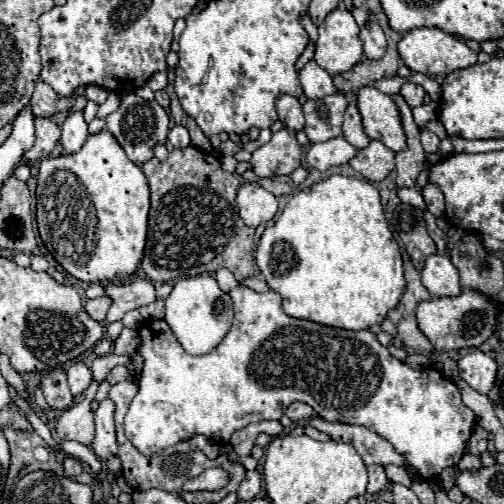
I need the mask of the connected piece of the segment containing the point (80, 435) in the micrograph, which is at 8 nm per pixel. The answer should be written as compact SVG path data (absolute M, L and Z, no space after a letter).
M92 382L86 390L86 398L80 404L64 410L56 418L56 434L62 440L76 440L80 444L90 444L94 438L94 414L90 402L98 392L98 382Z

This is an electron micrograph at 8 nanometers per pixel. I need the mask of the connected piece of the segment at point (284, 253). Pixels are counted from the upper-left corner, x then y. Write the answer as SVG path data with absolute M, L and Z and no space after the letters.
M334 174L290 198L282 216L264 230L256 248L256 262L268 286L282 296L288 316L346 330L366 330L380 324L388 310L398 306L406 286L402 256L388 230L378 190L366 180L342 174Z

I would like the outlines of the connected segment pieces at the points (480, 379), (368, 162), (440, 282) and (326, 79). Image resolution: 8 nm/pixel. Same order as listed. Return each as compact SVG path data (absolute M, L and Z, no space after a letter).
M472 350L458 360L460 378L480 394L488 394L496 378L496 362L482 350Z
M370 140L370 144L358 150L358 154L348 164L366 180L382 182L394 170L394 152L380 140Z
M432 254L426 258L426 264L422 268L422 284L432 296L438 298L454 298L462 292L458 270L450 262L450 258L442 254Z
M314 58L300 70L300 82L302 82L306 98L310 98L310 100L318 100L328 94L338 94L338 88L334 86L332 76L328 72L324 72L316 64Z

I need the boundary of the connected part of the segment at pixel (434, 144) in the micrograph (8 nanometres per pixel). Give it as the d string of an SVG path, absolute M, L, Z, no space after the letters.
M422 130L422 146L424 146L424 152L430 154L430 152L438 152L438 146L440 146L440 138L430 132L430 130Z

